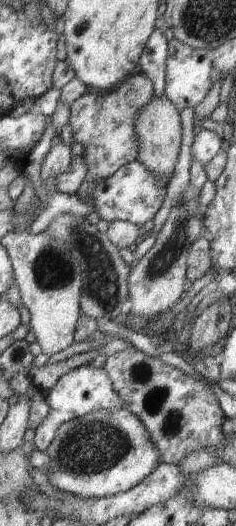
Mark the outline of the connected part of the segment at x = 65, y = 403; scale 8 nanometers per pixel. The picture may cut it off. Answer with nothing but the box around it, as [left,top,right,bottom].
[32,362,122,452]

